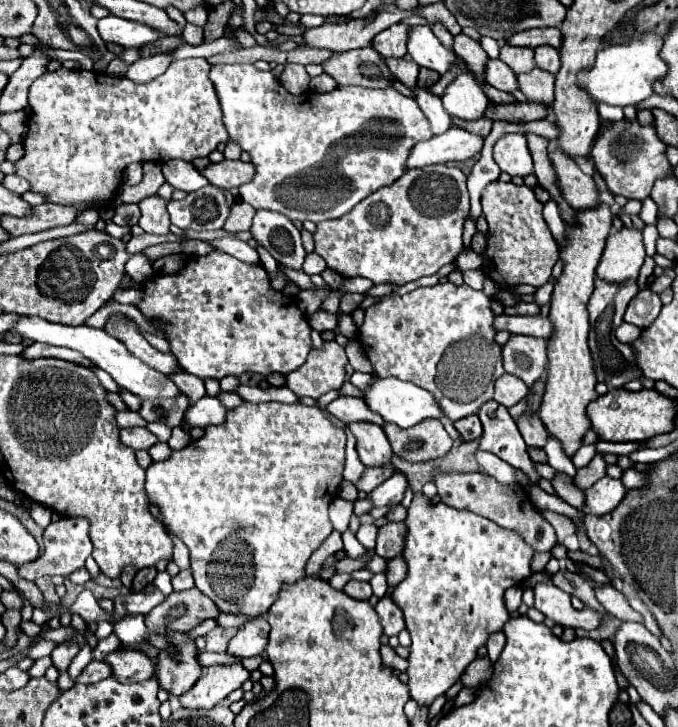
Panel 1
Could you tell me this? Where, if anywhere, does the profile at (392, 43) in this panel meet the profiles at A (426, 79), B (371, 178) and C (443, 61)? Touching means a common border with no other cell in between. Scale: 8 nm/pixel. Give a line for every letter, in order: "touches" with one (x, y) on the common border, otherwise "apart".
A: apart
B: apart
C: touches (406, 39)

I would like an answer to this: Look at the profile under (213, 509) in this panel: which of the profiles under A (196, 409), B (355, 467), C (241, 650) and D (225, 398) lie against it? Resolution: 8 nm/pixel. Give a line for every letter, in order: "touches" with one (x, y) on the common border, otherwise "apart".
A: touches (218, 423)
B: touches (344, 454)
C: touches (257, 616)
D: touches (237, 406)

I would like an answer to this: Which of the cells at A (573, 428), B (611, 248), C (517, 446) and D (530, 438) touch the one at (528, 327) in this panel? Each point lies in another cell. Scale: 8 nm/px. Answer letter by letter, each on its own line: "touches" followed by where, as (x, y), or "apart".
A: touches (551, 327)
B: apart
C: apart
D: apart

